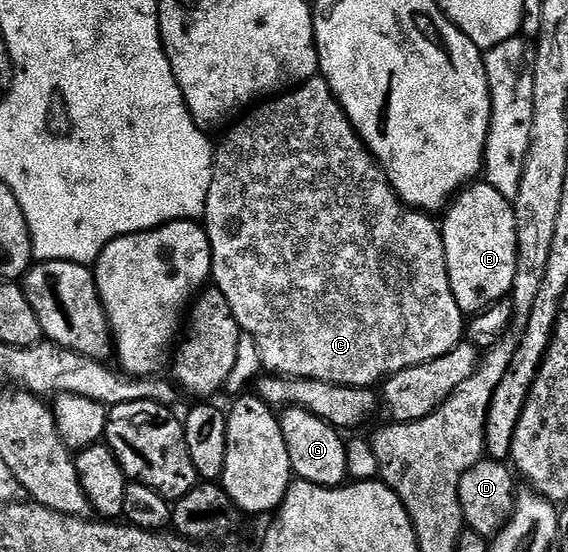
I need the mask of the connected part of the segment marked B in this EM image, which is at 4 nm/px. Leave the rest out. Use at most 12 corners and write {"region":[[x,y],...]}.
{"region":[[468,184],[441,218],[465,316],[502,302],[517,276],[512,199]]}

